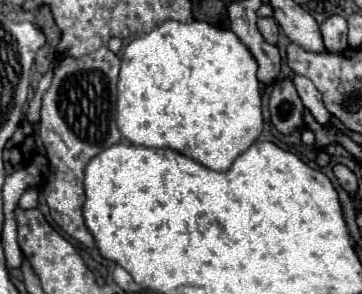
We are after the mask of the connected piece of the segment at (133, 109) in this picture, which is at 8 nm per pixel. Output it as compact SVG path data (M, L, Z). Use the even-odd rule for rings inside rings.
M168 20L124 48L118 76L116 124L124 140L134 146L178 150L210 170L226 172L236 156L257 141L263 131L256 62L232 30L214 28L206 22L182 24Z

